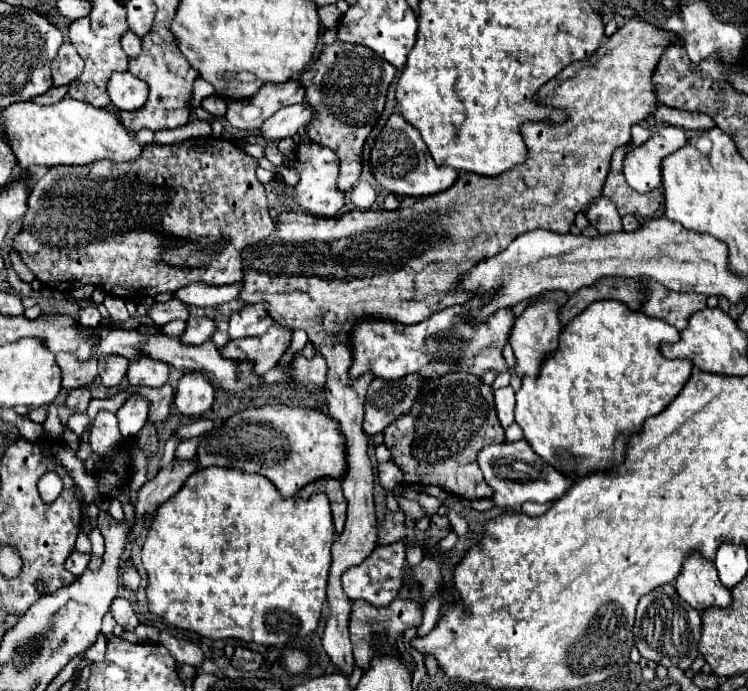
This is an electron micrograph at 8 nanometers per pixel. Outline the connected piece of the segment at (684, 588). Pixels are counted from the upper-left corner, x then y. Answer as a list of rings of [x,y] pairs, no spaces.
[[[692,552],[690,558],[684,560],[682,572],[678,574],[678,578],[674,580],[678,594],[696,610],[706,610],[708,606],[730,606],[732,604],[732,596],[728,588],[722,588],[722,582],[718,580],[718,572],[714,568],[714,562],[710,560],[702,560],[702,556],[698,556],[698,552]]]

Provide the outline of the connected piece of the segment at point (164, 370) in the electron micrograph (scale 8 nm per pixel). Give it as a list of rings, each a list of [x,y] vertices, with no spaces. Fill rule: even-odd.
[[[140,354],[136,360],[130,362],[126,376],[132,386],[160,388],[168,382],[168,366],[166,366],[166,362],[160,362],[146,354]]]

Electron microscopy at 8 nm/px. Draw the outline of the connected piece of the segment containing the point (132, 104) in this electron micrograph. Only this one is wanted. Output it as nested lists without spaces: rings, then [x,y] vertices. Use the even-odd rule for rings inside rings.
[[[116,72],[108,80],[108,94],[116,108],[138,110],[148,100],[148,86],[130,72]]]

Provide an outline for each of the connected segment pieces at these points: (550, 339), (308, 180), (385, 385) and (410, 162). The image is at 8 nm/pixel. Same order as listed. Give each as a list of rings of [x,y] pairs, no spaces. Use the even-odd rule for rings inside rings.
[[[548,292],[548,294],[540,294],[514,322],[514,328],[510,332],[510,344],[514,348],[516,354],[516,368],[514,372],[524,376],[536,376],[540,370],[542,360],[558,350],[558,338],[564,330],[564,326],[560,324],[560,310],[562,306],[568,302],[568,294],[564,292]]]
[[[304,142],[296,148],[296,160],[294,160],[294,170],[298,172],[300,176],[300,182],[294,186],[294,188],[288,188],[288,190],[294,190],[294,202],[304,210],[304,212],[310,212],[314,216],[336,216],[342,206],[344,206],[344,192],[338,190],[338,154],[332,150],[332,148],[326,148],[322,144],[314,144],[314,142]]]
[[[408,378],[402,380],[372,380],[366,404],[364,404],[364,424],[362,430],[368,436],[382,432],[398,416],[410,412],[414,396],[408,394]],[[410,398],[410,400],[408,400]]]
[[[392,114],[386,126],[382,128],[382,136],[376,138],[376,144],[372,148],[372,166],[376,180],[390,192],[402,194],[402,196],[430,196],[448,190],[456,178],[458,172],[450,166],[436,166],[420,132],[410,126],[400,114]]]

